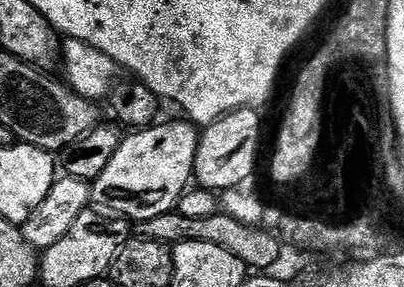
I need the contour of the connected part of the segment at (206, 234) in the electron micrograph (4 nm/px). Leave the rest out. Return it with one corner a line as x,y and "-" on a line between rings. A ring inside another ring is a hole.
181,211
165,212
156,218
148,218
137,225
136,232
143,240
159,240
167,246
173,246
191,240
192,242
212,242
212,246
221,246
228,254
236,254
246,263
250,270
270,270
282,256
282,248
278,245
279,237
265,232
265,227
242,224
227,216
225,212
215,211
215,216
181,216

